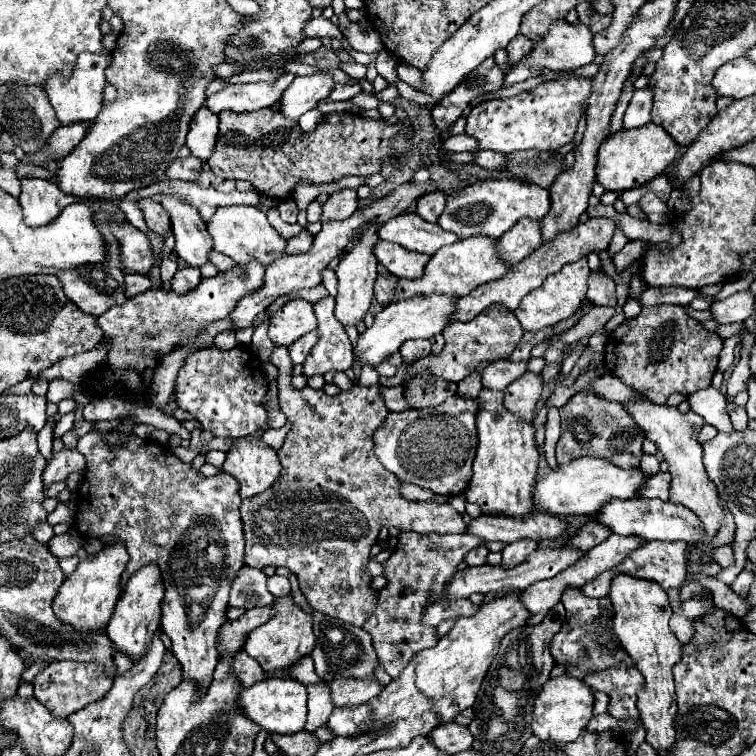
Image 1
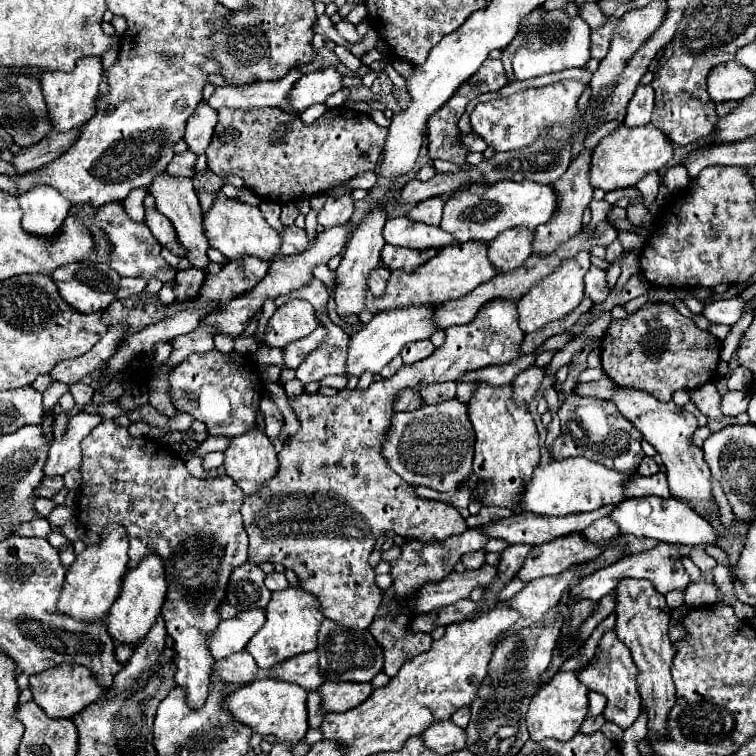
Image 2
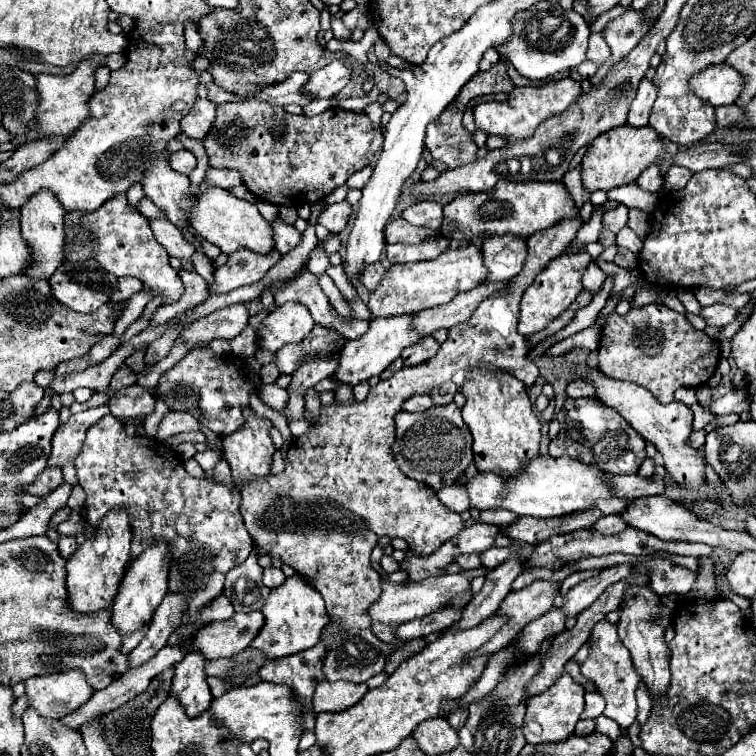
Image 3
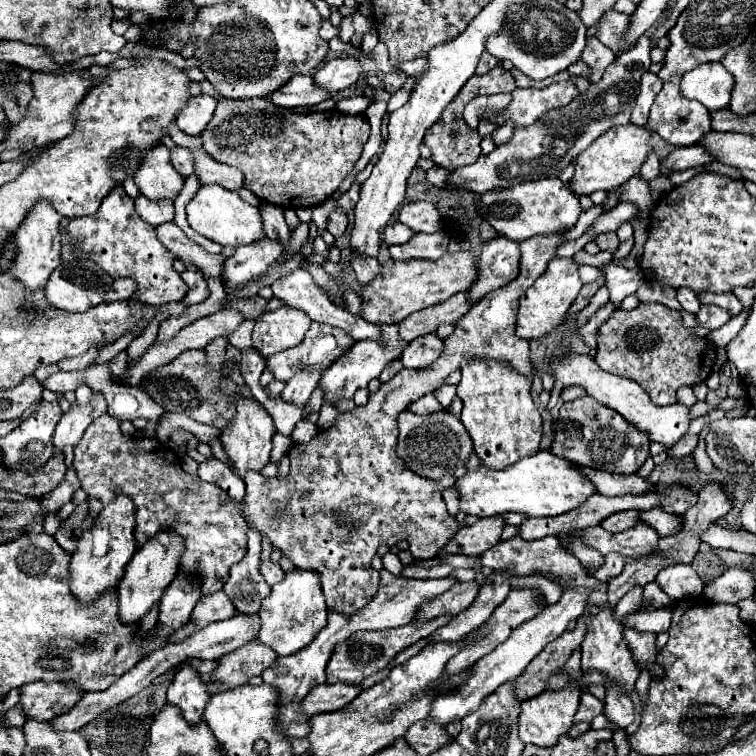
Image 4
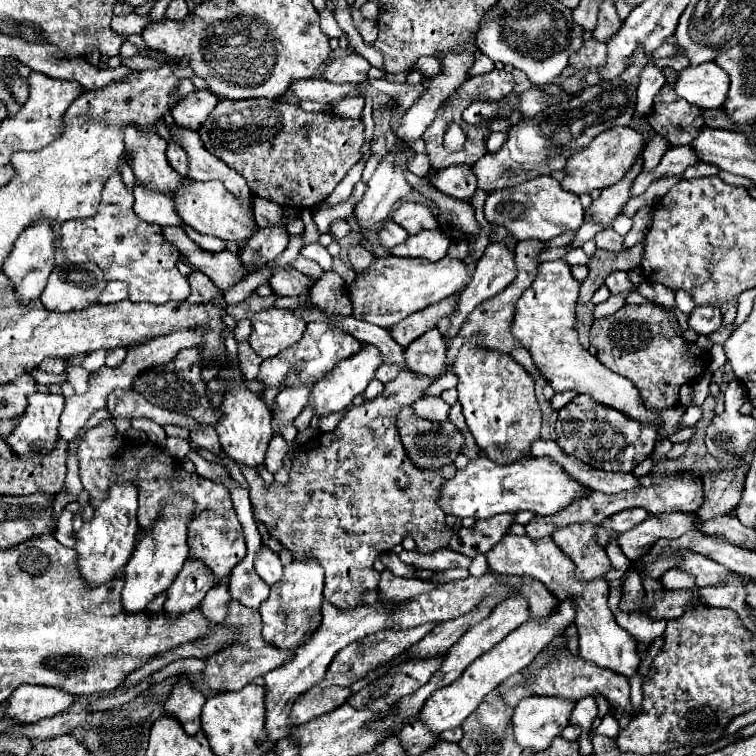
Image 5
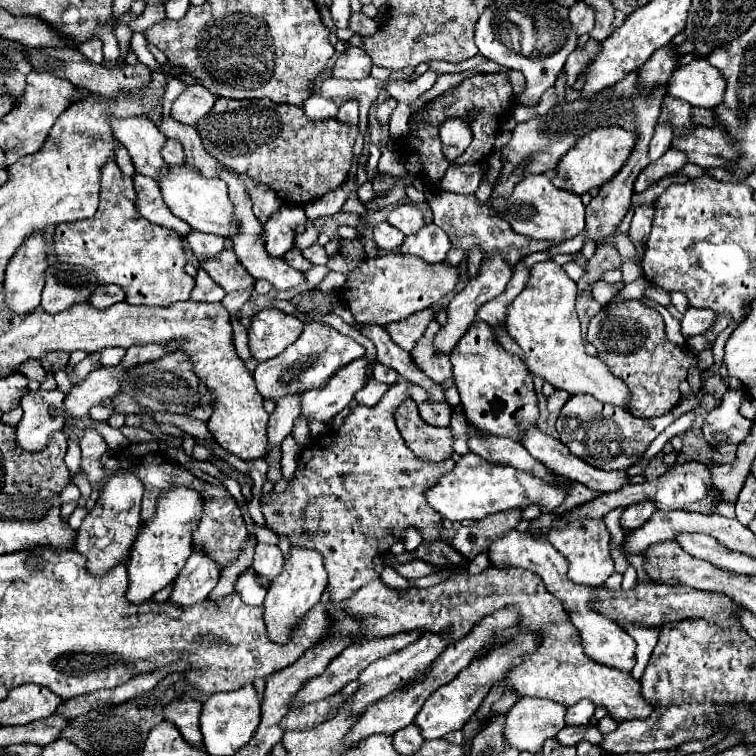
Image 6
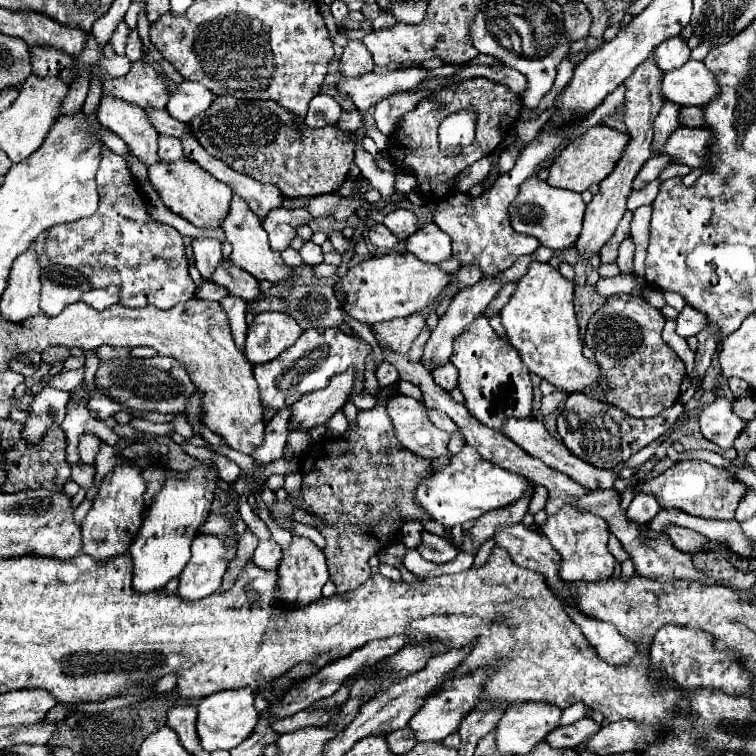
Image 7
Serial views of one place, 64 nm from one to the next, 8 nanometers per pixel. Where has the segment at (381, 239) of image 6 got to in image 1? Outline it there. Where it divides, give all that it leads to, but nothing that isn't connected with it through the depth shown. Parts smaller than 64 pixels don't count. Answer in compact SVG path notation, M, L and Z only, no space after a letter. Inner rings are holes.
M414 212L390 218L380 228L380 238L386 242L400 244L406 250L424 252L424 254L434 254L442 246L454 244L458 240L456 234L442 230L438 224L430 224L422 220Z

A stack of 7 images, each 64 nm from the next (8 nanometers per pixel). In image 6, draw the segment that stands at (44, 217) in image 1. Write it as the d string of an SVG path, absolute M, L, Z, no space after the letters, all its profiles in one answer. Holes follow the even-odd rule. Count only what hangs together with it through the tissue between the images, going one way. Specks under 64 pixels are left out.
M42 232L32 234L32 238L28 238L22 248L12 256L8 268L6 268L6 306L14 312L14 314L30 314L40 306L40 294L44 288L44 270L46 270L46 242L42 240Z

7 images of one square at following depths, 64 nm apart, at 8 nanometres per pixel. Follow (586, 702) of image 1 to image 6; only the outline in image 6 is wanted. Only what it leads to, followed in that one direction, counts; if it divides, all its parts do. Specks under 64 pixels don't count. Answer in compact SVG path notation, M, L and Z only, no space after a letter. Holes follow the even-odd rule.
M520 698L506 714L504 740L518 752L538 752L548 738L564 728L566 706L542 700Z

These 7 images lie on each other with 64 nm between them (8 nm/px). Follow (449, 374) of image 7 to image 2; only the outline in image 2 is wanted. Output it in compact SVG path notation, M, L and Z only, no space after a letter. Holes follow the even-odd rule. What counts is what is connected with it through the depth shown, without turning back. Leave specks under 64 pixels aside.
M420 340L420 342L404 346L404 350L400 352L400 356L402 356L404 364L414 364L414 362L420 362L420 360L428 358L434 350L436 348L434 348L434 344L430 340Z

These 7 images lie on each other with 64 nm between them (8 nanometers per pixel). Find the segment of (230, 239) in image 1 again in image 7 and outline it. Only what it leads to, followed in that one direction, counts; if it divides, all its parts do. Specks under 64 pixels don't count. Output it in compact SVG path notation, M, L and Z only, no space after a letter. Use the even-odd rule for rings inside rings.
M180 158L176 162L158 162L148 168L148 178L162 202L178 216L186 218L198 228L220 228L232 200L232 190L218 182L212 174L202 170L196 162Z

